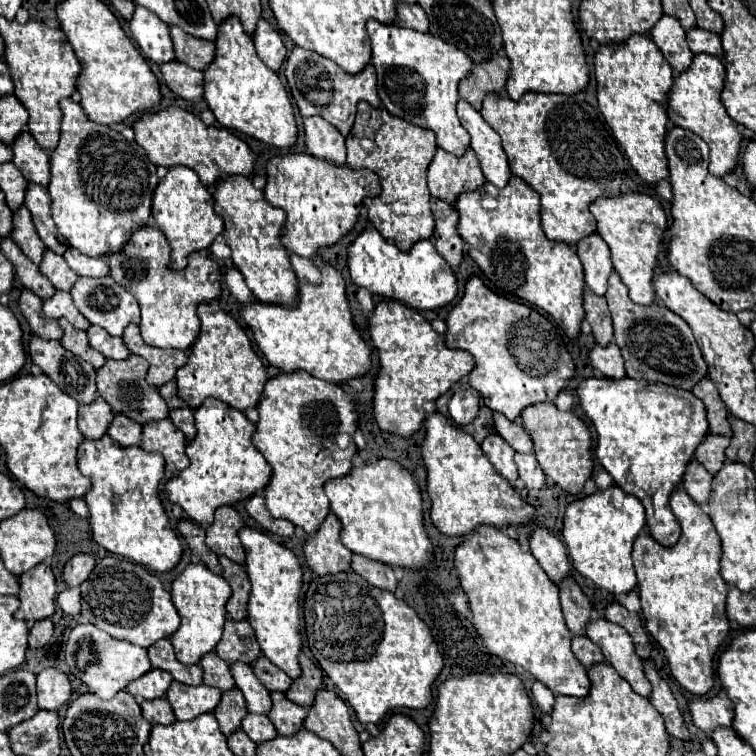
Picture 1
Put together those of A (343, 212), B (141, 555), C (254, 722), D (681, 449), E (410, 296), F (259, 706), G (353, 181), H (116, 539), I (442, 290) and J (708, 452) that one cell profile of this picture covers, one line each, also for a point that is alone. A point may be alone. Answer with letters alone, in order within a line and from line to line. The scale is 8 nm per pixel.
A G
B H
C
D
E I
F
J

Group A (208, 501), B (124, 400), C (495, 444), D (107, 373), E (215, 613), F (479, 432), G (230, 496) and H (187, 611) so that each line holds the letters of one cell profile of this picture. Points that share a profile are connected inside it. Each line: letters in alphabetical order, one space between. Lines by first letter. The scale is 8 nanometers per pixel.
A G
B D
C
E H
F

